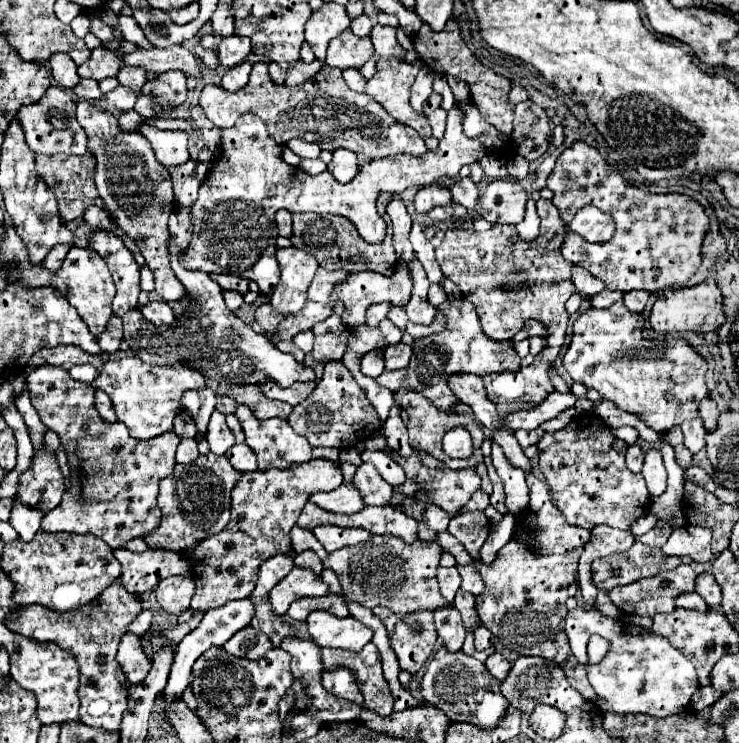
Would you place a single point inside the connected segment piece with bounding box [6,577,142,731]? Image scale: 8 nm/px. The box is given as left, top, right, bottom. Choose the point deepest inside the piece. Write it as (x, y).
(92, 633)

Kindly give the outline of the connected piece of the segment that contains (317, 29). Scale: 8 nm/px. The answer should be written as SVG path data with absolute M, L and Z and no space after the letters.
M324 3L322 9L314 11L306 23L306 43L312 47L318 61L326 59L326 49L330 39L338 37L344 29L350 27L350 15L344 5Z

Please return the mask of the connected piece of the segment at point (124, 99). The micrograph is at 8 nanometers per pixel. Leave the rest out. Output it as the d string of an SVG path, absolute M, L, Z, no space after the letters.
M118 85L114 91L110 91L106 95L106 101L108 101L108 105L112 109L130 111L134 107L134 103L136 103L136 93L130 91L130 89L126 89L126 87L122 87L122 85Z

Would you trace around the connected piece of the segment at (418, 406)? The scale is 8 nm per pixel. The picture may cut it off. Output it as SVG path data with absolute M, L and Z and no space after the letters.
M408 391L408 393L404 393L404 397L402 397L402 409L406 409L408 415L410 415L408 431L410 431L410 445L412 445L414 449L432 453L436 459L444 461L446 466L453 470L475 468L478 463L484 461L484 456L480 449L482 444L473 444L474 451L472 456L468 459L452 459L447 455L444 455L444 451L442 451L442 437L444 437L444 433L446 433L448 429L456 427L456 425L466 427L475 443L483 442L485 438L484 433L470 413L442 413L442 409L438 409L432 401L426 401L426 397L422 397L422 395L416 393L416 391Z

